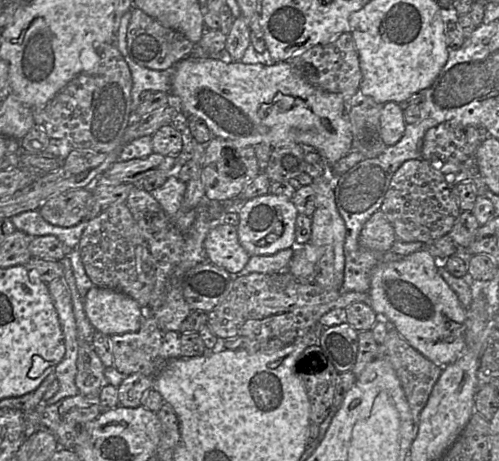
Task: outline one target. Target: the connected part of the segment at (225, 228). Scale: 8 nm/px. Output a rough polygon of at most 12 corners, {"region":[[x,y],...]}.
{"region":[[237,226],[210,229],[204,240],[207,260],[229,274],[250,258]]}

